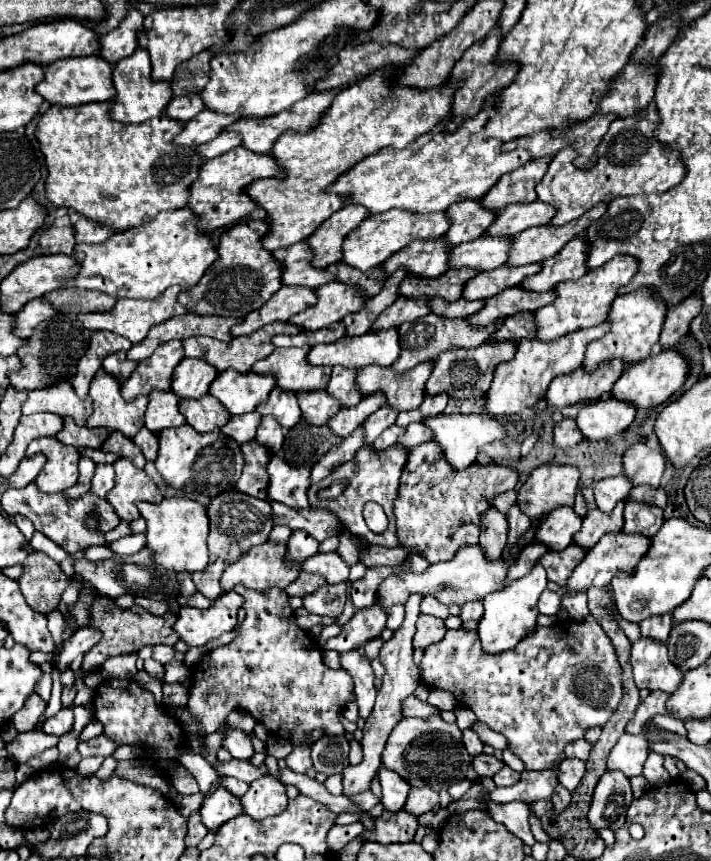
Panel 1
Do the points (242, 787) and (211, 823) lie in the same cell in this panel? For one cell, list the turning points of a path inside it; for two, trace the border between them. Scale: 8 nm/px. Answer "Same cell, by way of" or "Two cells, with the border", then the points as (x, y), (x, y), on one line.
Two cells, with the border (219, 788), (225, 788), (226, 790), (229, 790), (234, 796), (241, 798)

